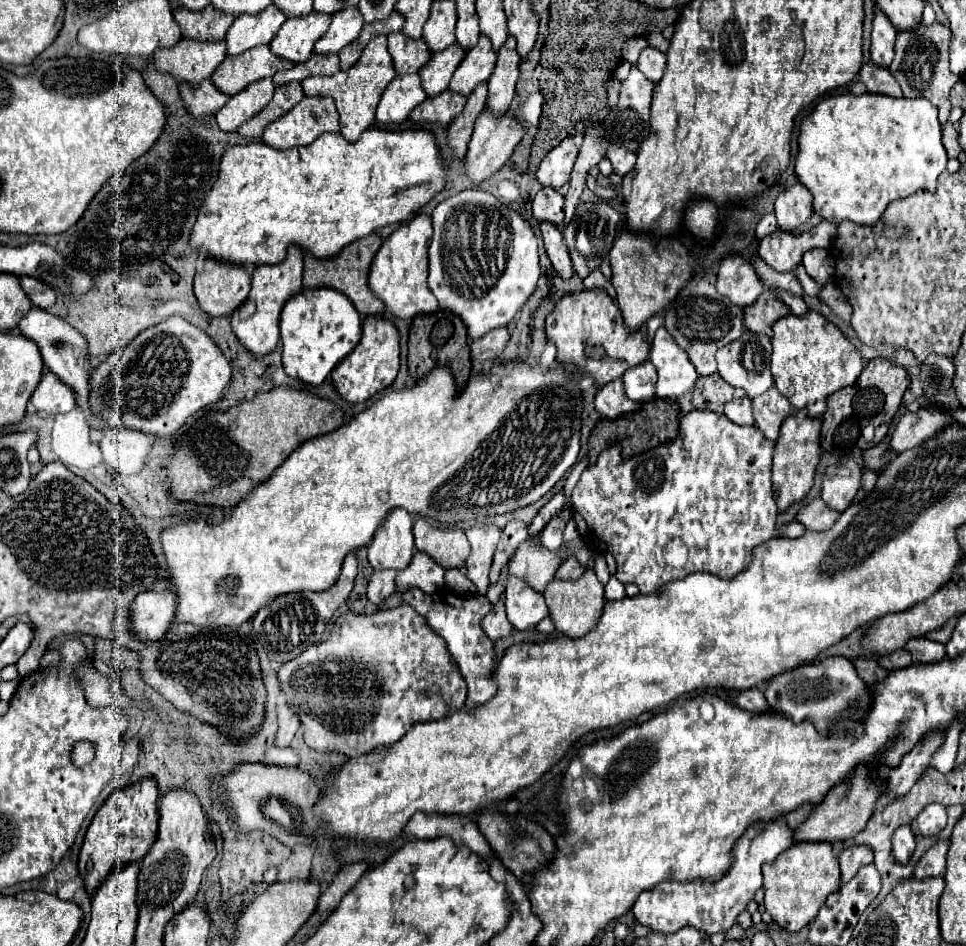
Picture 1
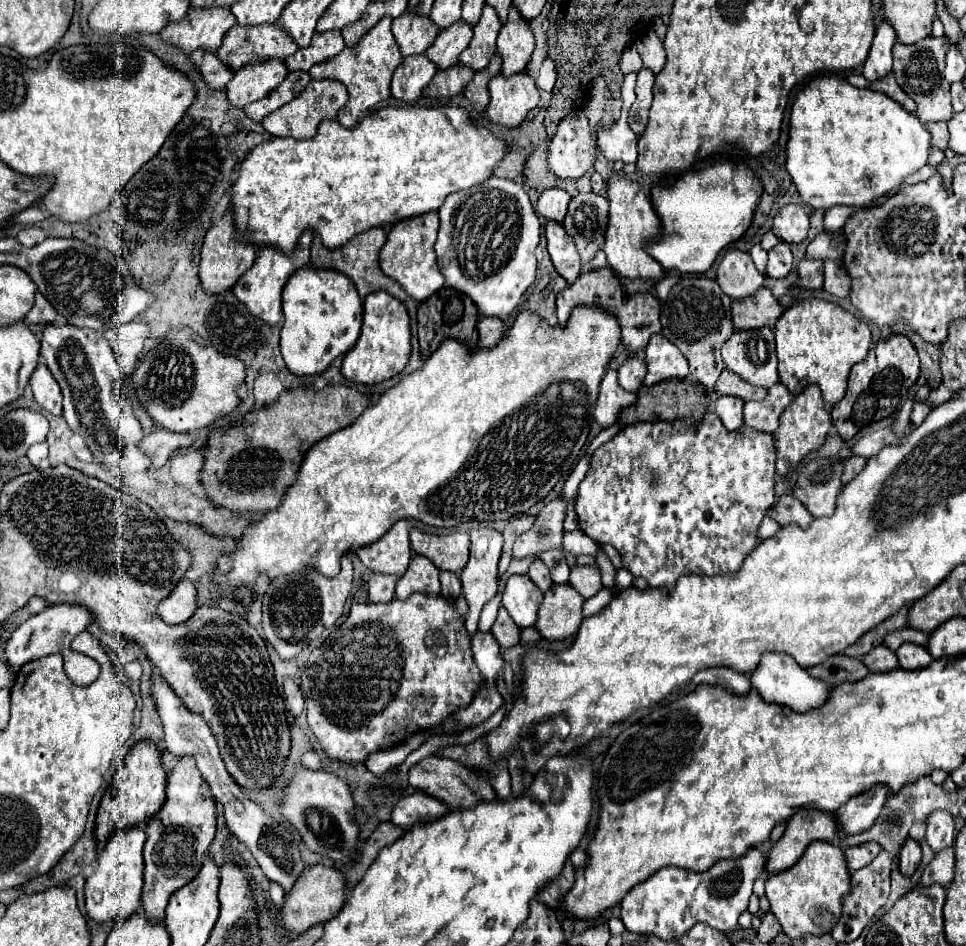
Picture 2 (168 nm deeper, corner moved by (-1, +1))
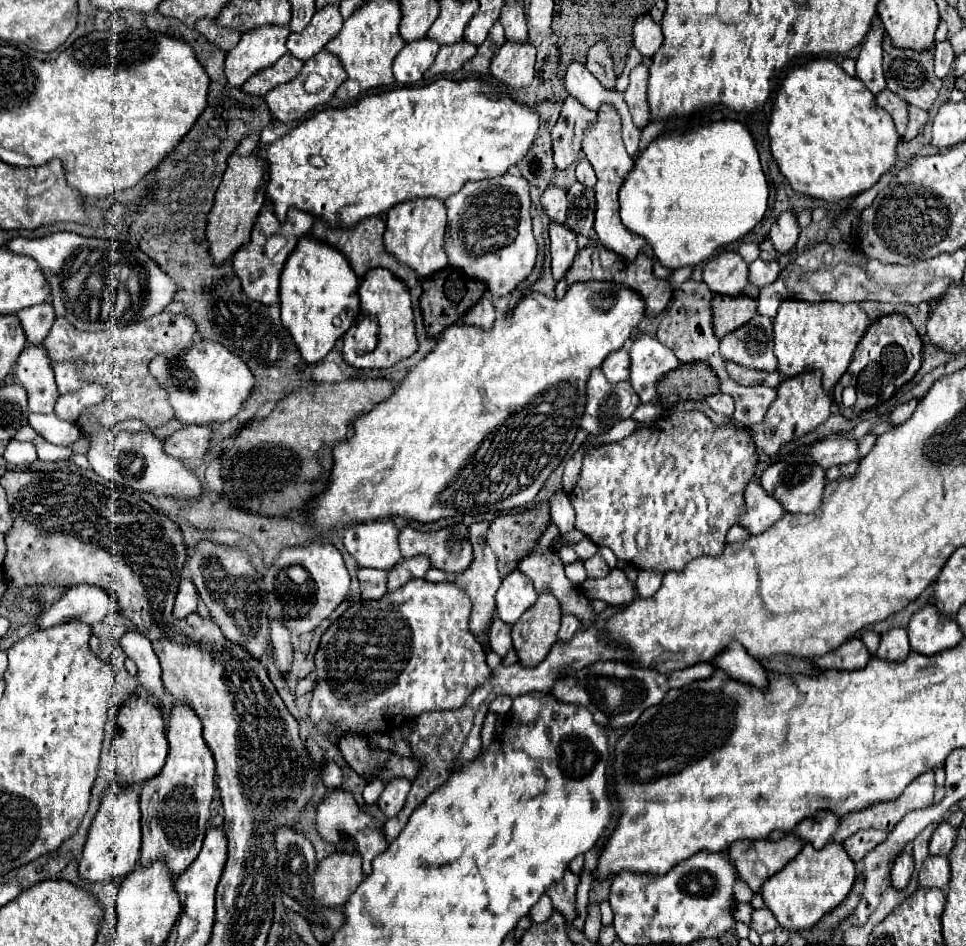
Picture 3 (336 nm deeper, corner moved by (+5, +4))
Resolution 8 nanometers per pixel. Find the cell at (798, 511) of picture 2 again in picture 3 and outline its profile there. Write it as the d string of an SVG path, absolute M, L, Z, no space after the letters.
M749 482L745 490L745 502L747 502L747 512L745 518L741 520L741 526L745 526L751 534L761 534L769 526L773 526L779 518L783 518L785 506L769 496L759 482Z

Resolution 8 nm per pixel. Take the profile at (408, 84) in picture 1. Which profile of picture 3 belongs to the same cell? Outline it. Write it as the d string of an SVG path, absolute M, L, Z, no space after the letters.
M427 38L405 44L393 62L395 80L401 86L413 86L433 64L437 52L439 52L439 46L435 42L429 42Z

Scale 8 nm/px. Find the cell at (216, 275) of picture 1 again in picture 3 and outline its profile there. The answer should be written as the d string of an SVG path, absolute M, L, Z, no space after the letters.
M257 150L251 152L247 158L237 158L235 154L231 154L227 170L223 174L223 182L215 194L215 204L207 216L207 228L205 228L209 254L215 266L225 264L243 244L251 240L251 230L255 226L263 202L265 202L265 174L261 174L261 166L257 166Z

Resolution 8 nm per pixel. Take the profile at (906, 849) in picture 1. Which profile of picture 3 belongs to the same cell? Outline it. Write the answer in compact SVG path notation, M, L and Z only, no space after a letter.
M901 852L895 858L893 870L891 870L891 886L897 890L903 890L913 874L913 856L907 852Z

